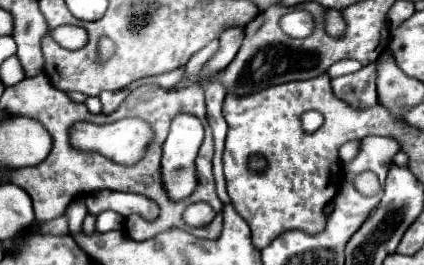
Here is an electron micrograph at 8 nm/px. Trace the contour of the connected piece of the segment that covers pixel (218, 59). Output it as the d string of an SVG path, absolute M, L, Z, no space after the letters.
M241 28L239 30L227 30L227 34L223 38L219 38L219 42L221 42L219 54L215 54L215 58L209 62L207 68L209 70L219 70L221 66L227 66L235 58L235 54L241 46L241 40L243 40L243 30Z

